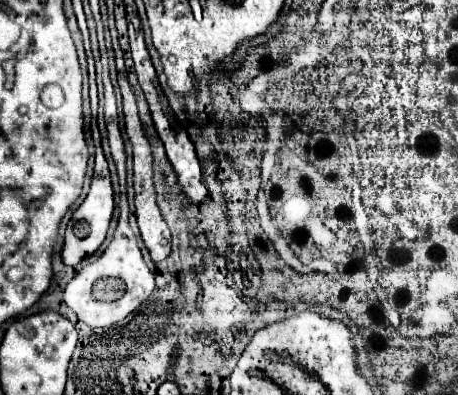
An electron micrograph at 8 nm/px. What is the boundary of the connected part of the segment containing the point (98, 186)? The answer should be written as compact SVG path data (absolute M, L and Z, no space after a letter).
M101 155L95 161L97 161L97 165L95 165L95 175L93 175L93 181L91 181L91 189L89 189L85 201L73 211L71 221L65 229L61 261L65 265L71 265L71 267L79 265L85 257L89 257L97 251L97 247L105 239L105 233L109 229L109 221L111 221L111 215L113 215L113 187L111 187L109 167L107 167L105 157L101 157Z

